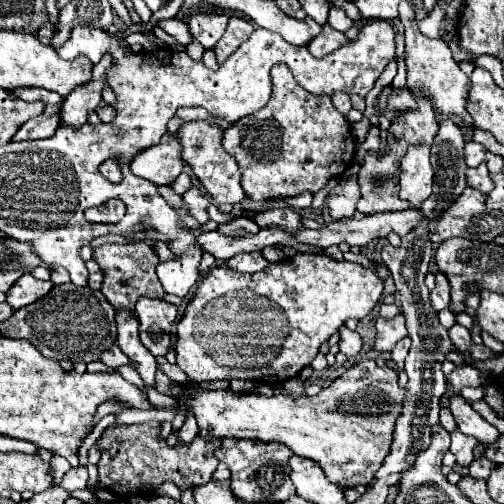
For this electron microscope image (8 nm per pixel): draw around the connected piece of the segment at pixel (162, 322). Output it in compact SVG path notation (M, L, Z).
M140 297L136 303L136 315L140 321L140 339L154 353L154 357L166 355L170 345L170 323L176 319L178 309L162 299Z

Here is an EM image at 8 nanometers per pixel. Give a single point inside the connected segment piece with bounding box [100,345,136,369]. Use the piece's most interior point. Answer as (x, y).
(113, 358)

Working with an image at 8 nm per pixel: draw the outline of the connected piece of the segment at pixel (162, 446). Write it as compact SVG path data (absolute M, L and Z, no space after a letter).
M149 422L138 425L110 425L96 443L100 445L102 453L98 461L98 481L108 491L120 497L148 495L166 481L178 485L180 491L194 489L206 485L218 467L214 451L220 447L220 439L204 439L198 435L190 445L178 443L170 447L168 441L162 439L160 427Z

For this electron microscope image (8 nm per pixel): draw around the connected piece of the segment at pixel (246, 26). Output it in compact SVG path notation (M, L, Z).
M232 15L226 33L222 35L222 39L214 47L216 57L218 57L218 63L224 63L224 59L228 59L250 37L252 31L254 31L254 25L250 21Z

